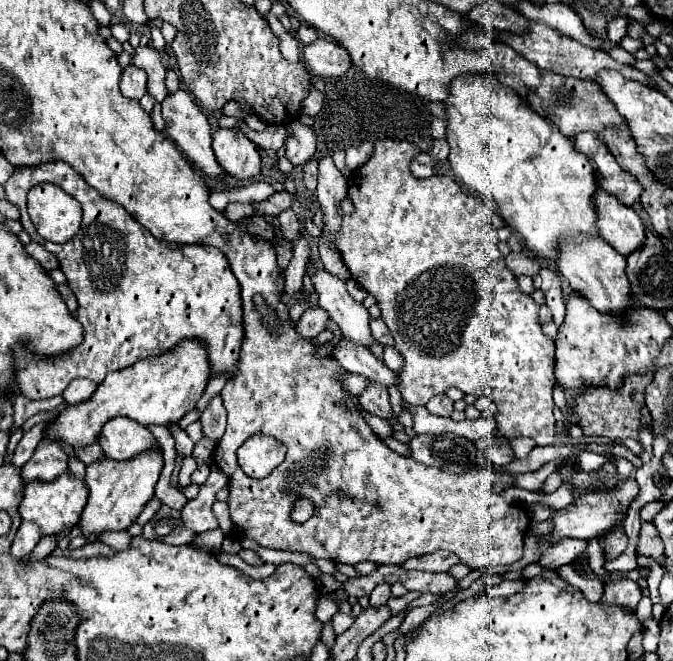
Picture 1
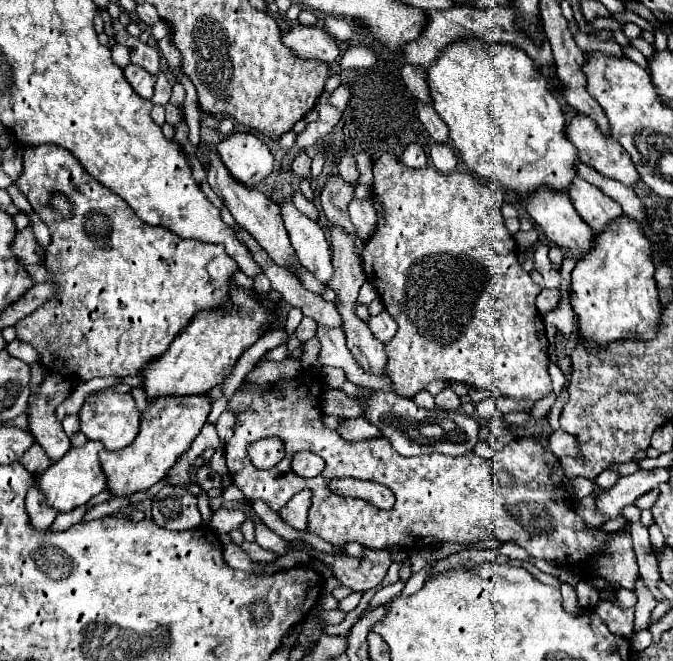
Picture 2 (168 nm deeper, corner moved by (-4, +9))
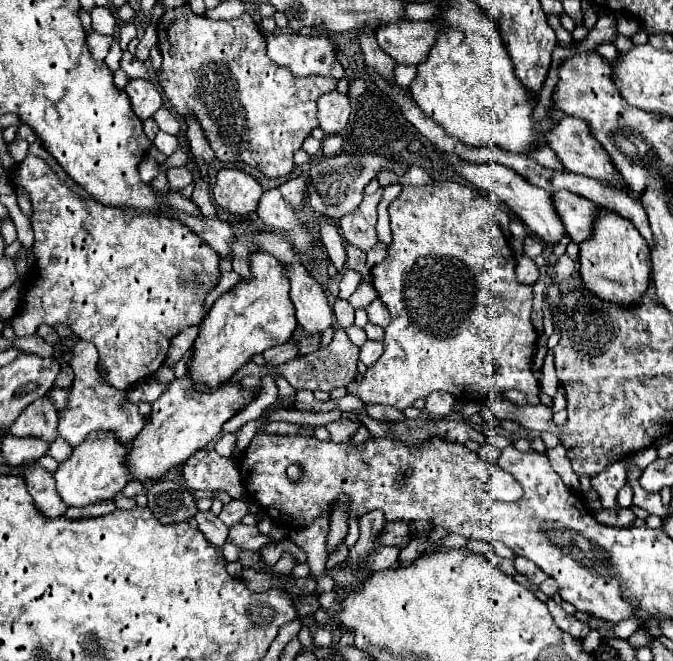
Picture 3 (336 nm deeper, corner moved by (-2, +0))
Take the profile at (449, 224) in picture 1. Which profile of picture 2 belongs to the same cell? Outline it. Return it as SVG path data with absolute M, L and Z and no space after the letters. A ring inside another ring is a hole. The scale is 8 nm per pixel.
M382 153L372 167L374 173L374 183L372 183L372 193L374 197L382 203L384 213L378 213L376 219L376 229L372 233L372 237L364 243L360 259L362 259L362 267L366 273L366 279L376 287L386 311L392 315L392 319L398 323L398 333L392 337L392 341L386 343L386 355L388 355L388 363L386 363L386 375L392 379L392 385L396 389L396 393L400 397L414 397L418 391L424 391L428 383L442 379L442 381L460 381L466 387L474 387L474 389L498 389L504 397L514 399L514 401L540 401L546 395L552 393L552 379L548 373L548 339L546 339L546 329L544 329L544 321L542 315L536 309L536 297L540 293L540 287L532 281L532 277L522 269L522 265L518 263L518 255L516 253L516 241L514 237L508 233L500 207L504 203L504 193L496 191L488 185L478 183L470 173L440 173L434 167L426 167L426 169L412 169L406 167L394 153Z

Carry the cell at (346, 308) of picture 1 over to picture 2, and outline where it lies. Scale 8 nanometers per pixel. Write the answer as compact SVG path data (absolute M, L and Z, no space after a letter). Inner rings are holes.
M284 199L280 203L280 209L282 209L282 219L298 261L318 281L328 285L328 281L334 275L334 269L330 261L330 245L326 241L326 235L312 219L302 215L290 199Z

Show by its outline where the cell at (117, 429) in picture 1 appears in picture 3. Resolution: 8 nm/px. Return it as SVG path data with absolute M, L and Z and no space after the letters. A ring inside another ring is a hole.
M78 340L78 344L74 346L74 358L70 362L76 380L70 388L66 406L58 412L58 436L70 442L72 446L78 446L90 432L110 430L118 434L120 442L128 444L144 428L144 416L138 412L136 404L126 400L126 390L116 390L114 386L110 386L100 378L96 362L98 362L96 346L92 346L92 342Z

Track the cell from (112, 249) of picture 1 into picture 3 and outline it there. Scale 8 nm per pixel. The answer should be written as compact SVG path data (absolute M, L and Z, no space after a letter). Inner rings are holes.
M38 142L30 144L28 156L20 164L14 166L14 184L16 184L16 172L18 172L18 186L24 188L24 192L30 196L30 204L32 204L32 230L34 230L34 238L36 238L34 240L36 274L32 276L32 280L26 282L26 292L22 296L22 302L20 302L20 312L10 322L12 328L14 328L14 334L16 336L26 336L26 334L34 334L40 324L54 326L54 324L62 322L62 324L70 326L70 330L78 338L88 340L98 348L100 362L104 364L104 370L108 372L104 376L108 384L112 384L116 388L130 388L134 382L154 376L156 370L164 364L170 340L178 332L186 330L188 326L198 326L200 324L200 320L204 316L204 298L218 284L218 278L220 278L220 270L218 270L220 256L200 236L196 236L188 226L184 226L176 218L168 218L168 216L152 214L152 212L144 212L144 210L122 210L122 208L104 206L104 204L96 202L82 186L72 182L72 178L60 168L60 164L52 158L52 154Z

